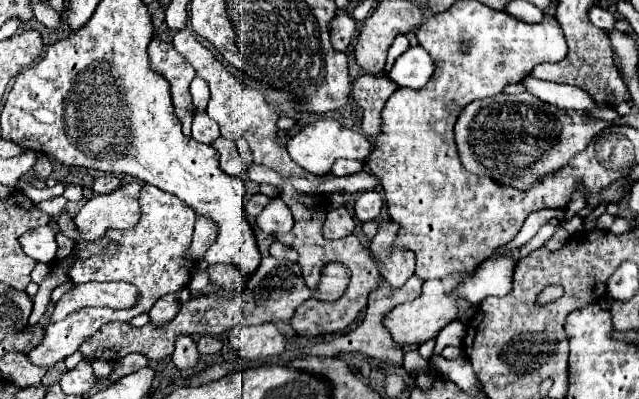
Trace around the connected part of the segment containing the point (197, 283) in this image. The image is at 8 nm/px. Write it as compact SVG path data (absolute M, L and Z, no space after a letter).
M199 272L199 274L195 274L193 278L191 278L191 282L189 282L189 290L191 290L191 296L195 298L197 294L203 294L203 286L209 286L209 278L207 278L207 272Z

